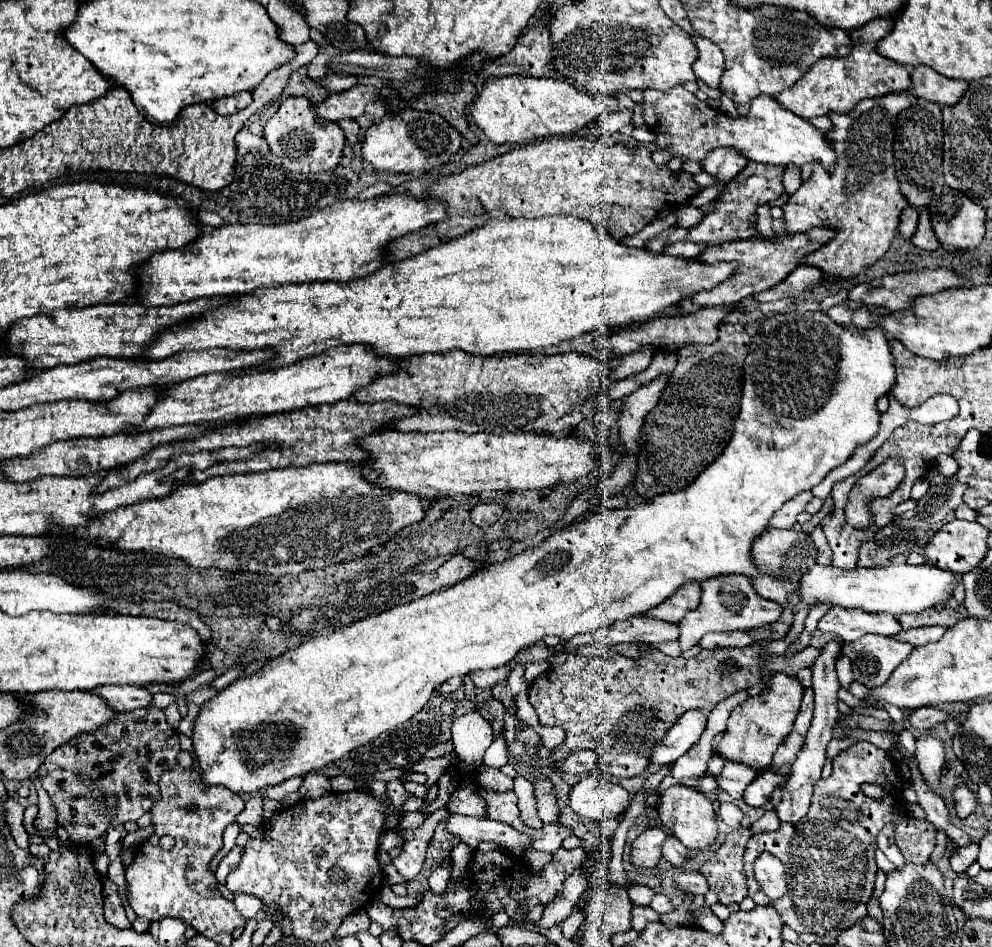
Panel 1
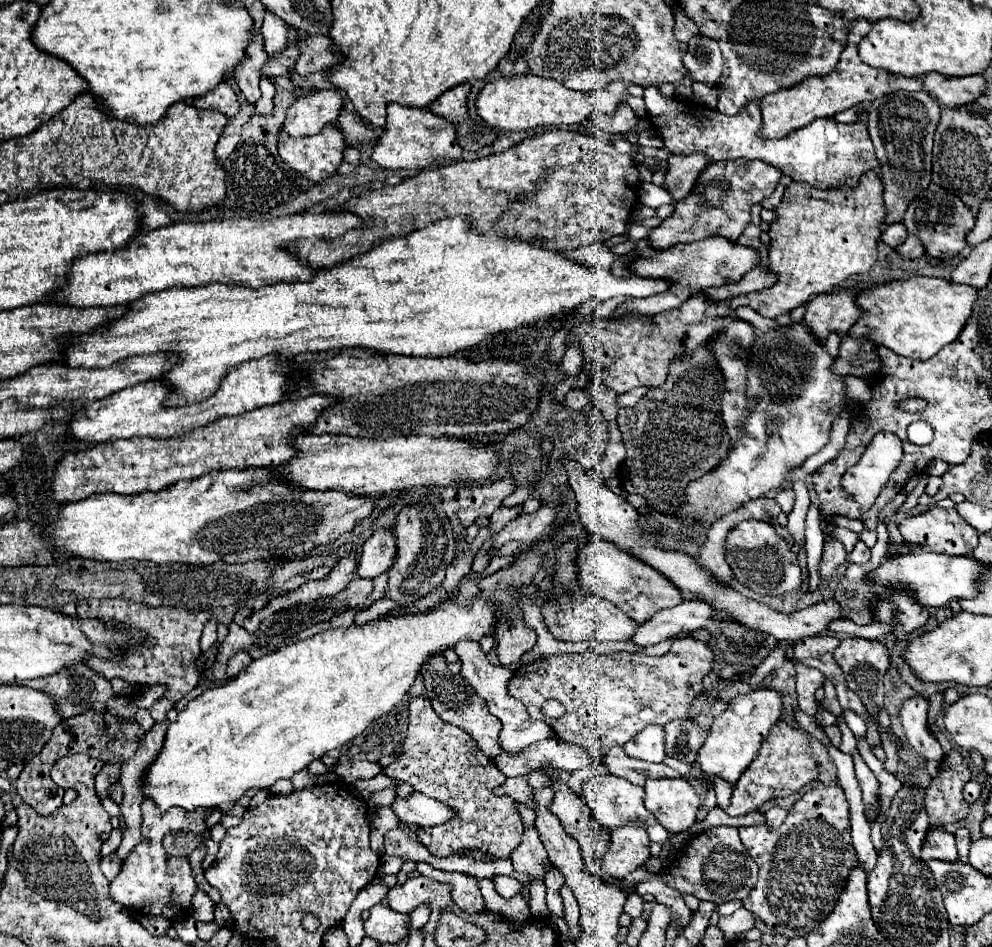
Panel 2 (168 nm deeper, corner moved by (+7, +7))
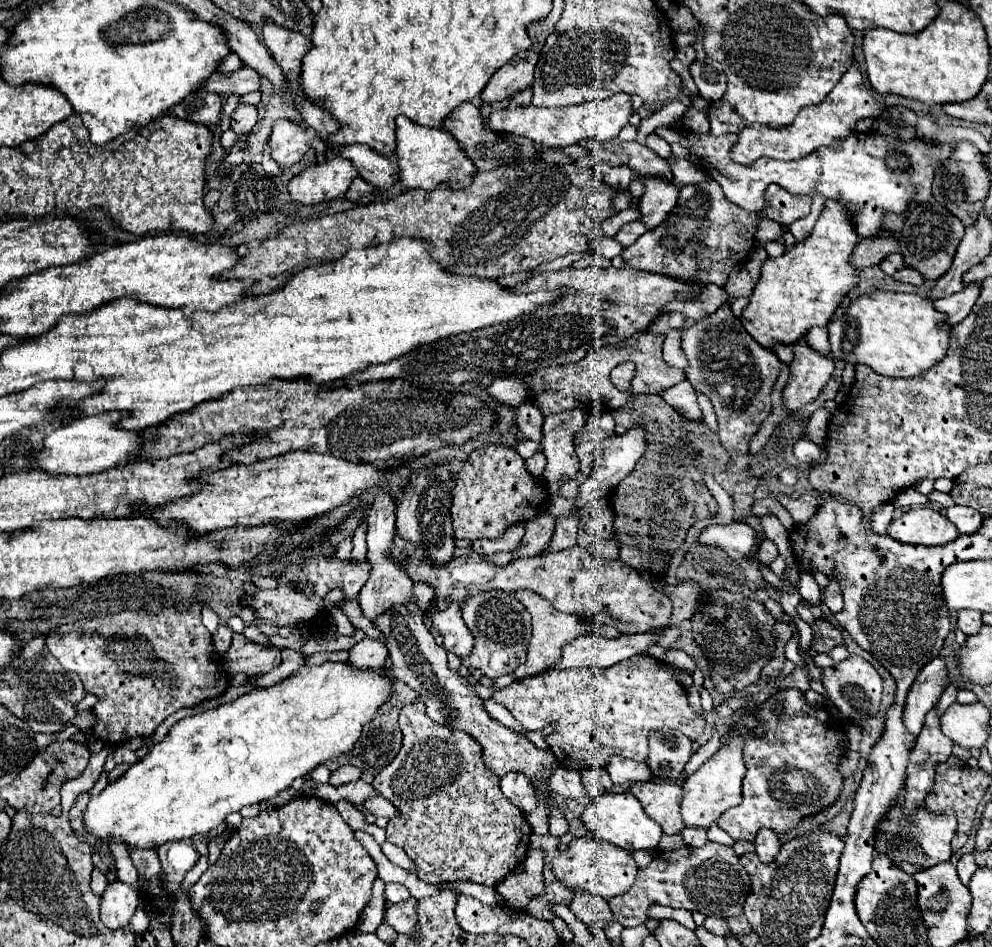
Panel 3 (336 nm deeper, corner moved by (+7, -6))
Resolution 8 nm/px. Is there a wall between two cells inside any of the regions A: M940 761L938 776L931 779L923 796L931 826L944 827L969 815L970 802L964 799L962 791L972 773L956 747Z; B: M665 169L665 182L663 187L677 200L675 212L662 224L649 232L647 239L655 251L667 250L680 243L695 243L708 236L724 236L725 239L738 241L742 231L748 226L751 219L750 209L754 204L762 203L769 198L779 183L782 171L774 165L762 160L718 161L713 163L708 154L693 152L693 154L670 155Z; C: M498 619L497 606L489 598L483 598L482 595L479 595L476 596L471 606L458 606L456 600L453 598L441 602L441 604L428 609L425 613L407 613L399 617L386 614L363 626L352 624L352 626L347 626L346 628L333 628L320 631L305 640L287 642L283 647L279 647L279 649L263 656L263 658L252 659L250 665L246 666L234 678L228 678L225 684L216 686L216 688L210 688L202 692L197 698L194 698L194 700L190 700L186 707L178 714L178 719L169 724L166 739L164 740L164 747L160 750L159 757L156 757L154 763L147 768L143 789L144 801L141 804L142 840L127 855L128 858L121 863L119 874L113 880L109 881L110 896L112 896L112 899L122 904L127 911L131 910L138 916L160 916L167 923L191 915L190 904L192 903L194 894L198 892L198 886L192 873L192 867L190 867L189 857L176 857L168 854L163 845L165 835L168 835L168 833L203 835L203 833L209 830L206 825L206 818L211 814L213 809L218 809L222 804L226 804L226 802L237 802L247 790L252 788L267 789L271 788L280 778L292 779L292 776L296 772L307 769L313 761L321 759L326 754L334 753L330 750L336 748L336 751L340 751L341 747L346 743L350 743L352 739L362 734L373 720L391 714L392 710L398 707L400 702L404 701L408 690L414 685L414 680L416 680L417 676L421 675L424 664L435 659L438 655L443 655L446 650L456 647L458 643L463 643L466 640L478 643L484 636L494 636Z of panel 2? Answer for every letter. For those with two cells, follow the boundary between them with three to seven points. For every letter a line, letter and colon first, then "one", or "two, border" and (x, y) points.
A: one
B: two, border (713, 163), (697, 178), (691, 191), (677, 201)
C: two, border (144, 797), (164, 809), (171, 806), (181, 806), (186, 810), (195, 807), (212, 809)

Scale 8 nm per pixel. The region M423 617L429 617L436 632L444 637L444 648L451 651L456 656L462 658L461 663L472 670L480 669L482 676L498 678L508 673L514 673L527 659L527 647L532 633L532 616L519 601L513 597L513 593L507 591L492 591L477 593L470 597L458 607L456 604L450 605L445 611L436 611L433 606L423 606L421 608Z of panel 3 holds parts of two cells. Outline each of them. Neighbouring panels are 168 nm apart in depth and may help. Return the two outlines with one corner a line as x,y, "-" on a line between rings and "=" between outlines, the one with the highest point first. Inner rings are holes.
492,591
485,593
477,593
461,604
462,618
464,618
465,625
473,635
474,645
472,651
468,656
461,659
461,663
465,667
472,670
480,669
482,676
490,678
498,678
508,673
514,673
522,663
527,659
527,647
532,633
532,616
529,616
528,611
519,601
513,597
513,593
507,591
=
456,604
450,605
445,611
436,611
433,606
421,608
423,617
429,617
436,632
444,637
444,648
460,658
468,656
472,651
473,635
465,625
461,608

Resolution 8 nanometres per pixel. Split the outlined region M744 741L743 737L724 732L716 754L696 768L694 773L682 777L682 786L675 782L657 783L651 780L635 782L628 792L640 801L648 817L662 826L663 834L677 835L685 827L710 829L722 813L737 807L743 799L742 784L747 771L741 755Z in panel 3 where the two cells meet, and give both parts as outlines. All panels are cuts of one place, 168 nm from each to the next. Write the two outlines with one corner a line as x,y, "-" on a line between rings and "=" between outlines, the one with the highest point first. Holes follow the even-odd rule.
723,733
721,746
716,754
710,757
694,773
682,777
683,797
680,802
680,814
685,827
710,829
727,809
737,807
743,799
742,784
746,767
741,755
745,739
736,734
=
635,782
628,792
640,801
650,819
662,826
663,834
677,835
685,828
680,814
683,792
675,782

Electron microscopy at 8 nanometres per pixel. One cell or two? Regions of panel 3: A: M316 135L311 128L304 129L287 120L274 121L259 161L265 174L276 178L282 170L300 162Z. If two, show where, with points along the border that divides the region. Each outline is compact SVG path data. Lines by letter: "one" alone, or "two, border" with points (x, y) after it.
A: two, border (267, 139), (269, 156), (282, 169)

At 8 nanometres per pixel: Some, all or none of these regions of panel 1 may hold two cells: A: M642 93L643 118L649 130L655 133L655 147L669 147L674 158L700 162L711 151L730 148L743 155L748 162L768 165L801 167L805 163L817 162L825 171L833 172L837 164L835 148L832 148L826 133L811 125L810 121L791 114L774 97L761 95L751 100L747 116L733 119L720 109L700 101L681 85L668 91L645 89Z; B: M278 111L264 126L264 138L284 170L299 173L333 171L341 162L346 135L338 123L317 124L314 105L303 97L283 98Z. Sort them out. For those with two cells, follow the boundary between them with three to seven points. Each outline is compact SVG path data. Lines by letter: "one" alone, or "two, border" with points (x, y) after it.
A: one
B: one

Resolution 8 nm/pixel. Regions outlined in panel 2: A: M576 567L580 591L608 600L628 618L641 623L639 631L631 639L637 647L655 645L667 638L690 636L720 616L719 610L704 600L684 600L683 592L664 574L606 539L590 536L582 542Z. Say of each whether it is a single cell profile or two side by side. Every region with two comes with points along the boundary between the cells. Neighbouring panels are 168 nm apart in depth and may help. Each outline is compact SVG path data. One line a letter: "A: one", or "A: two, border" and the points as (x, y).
A: two, border (683, 601), (671, 608), (658, 611), (641, 623)

